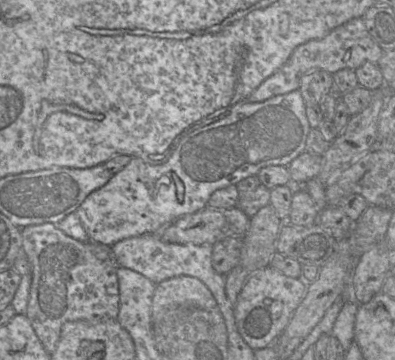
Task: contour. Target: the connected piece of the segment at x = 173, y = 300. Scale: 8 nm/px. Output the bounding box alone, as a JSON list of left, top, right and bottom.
[151,276,218,325]

